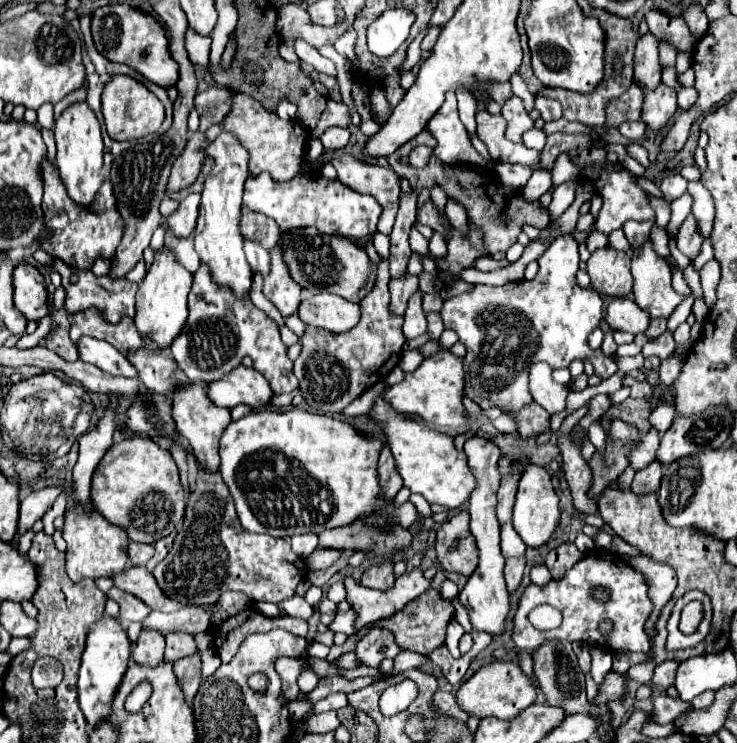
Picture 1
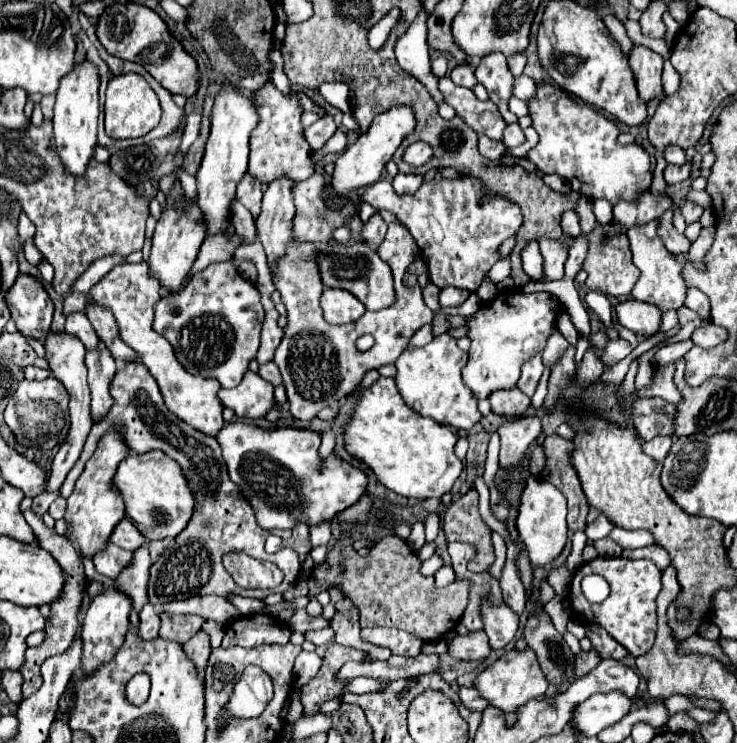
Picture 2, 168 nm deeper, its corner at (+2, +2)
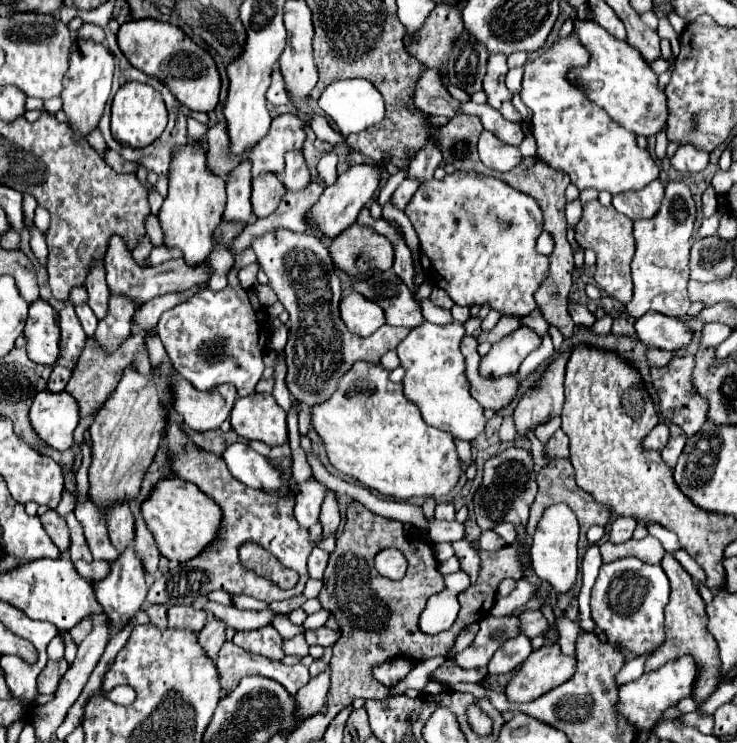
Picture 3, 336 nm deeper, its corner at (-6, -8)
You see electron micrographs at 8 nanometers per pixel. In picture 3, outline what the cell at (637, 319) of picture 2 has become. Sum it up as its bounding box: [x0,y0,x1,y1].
[636,312,694,350]

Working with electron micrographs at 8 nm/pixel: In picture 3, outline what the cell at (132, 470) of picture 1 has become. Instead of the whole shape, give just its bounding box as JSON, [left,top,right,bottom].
[142,478,222,562]

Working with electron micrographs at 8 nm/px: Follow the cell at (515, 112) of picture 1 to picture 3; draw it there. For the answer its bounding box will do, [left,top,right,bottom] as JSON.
[484,54,520,122]

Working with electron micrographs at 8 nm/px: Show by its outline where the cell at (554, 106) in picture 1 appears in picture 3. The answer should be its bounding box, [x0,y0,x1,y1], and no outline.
[506,68,524,92]

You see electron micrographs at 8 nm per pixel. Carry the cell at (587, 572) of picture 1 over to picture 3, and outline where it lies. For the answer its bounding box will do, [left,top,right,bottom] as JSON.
[590,556,670,654]

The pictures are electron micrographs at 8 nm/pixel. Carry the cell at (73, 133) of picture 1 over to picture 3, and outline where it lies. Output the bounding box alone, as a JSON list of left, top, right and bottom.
[64,40,114,136]

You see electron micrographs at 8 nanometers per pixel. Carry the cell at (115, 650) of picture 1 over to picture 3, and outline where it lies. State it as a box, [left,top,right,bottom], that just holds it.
[94,548,148,628]

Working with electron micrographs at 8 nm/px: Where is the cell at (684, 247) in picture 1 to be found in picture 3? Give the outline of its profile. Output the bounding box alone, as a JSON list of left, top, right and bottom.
[702,186,718,218]

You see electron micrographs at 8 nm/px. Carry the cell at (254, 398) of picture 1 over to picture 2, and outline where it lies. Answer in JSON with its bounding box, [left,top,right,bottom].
[220,372,274,418]

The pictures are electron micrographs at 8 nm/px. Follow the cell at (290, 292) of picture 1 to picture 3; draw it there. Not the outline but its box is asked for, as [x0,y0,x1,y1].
[282,150,310,190]

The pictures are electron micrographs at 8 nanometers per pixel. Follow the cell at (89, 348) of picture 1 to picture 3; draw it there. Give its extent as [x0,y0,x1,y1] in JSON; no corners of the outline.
[76,304,98,334]

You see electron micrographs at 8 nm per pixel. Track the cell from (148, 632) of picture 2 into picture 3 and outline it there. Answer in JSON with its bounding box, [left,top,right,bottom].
[148,604,168,628]

